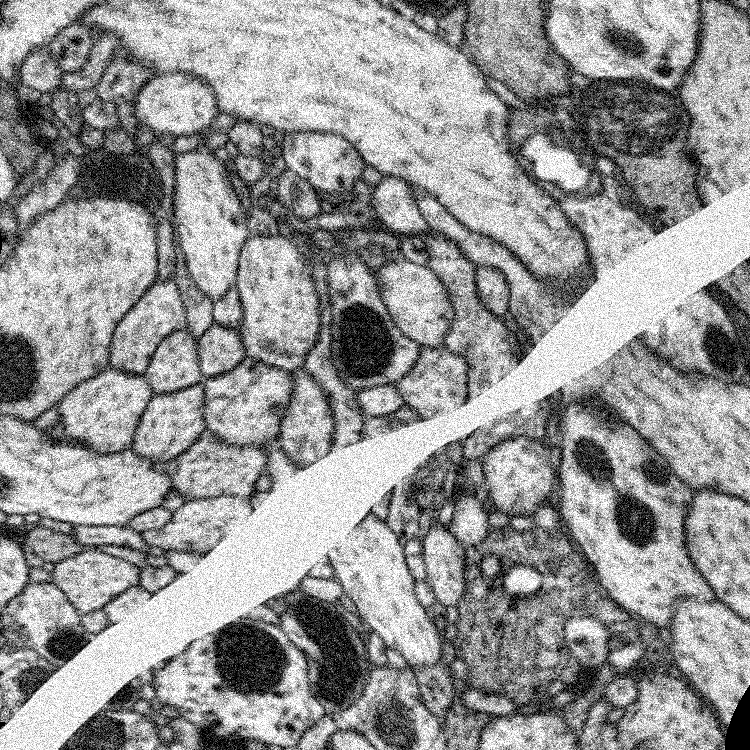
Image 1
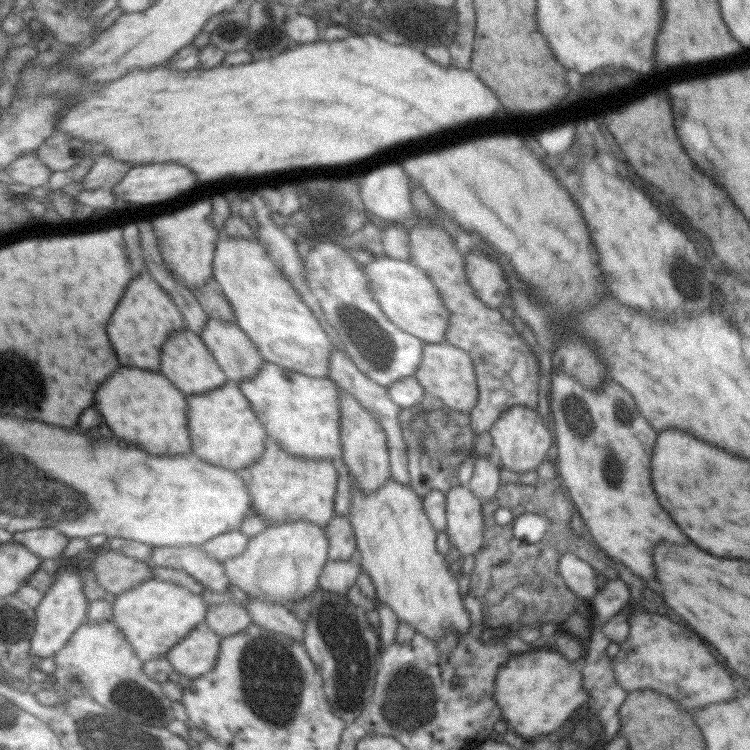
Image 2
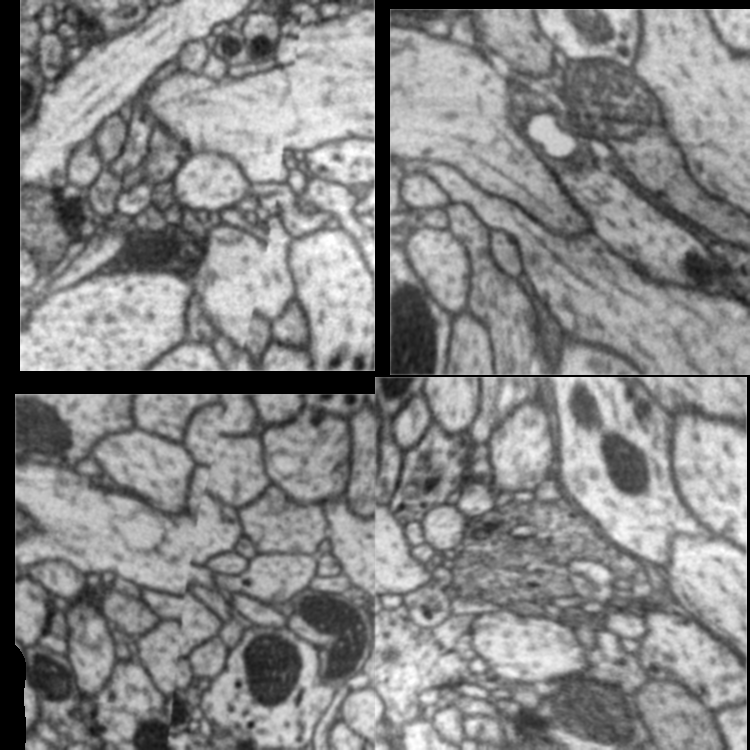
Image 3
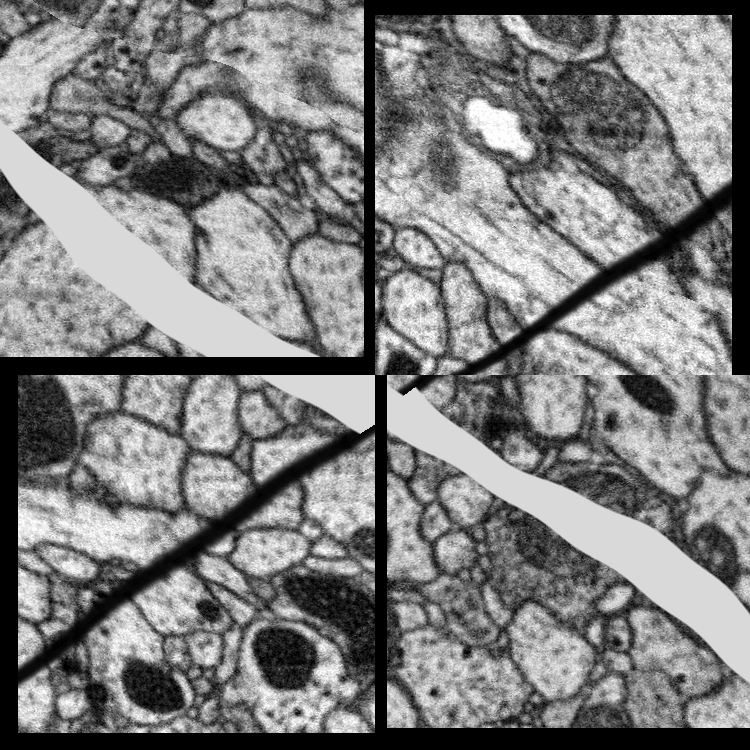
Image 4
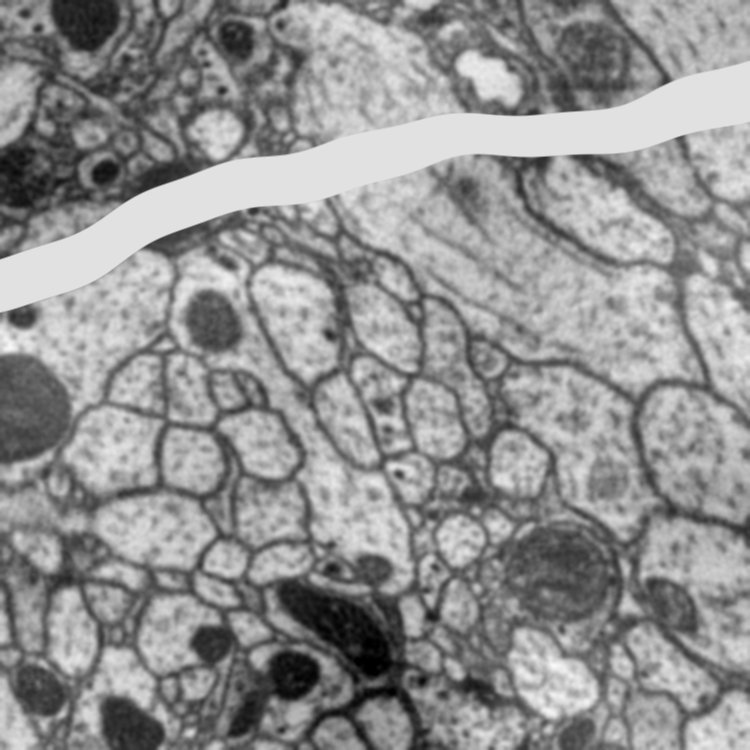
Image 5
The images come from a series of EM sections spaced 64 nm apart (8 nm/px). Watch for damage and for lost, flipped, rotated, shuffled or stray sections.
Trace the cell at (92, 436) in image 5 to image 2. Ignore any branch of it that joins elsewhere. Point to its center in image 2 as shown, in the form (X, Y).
(149, 408)

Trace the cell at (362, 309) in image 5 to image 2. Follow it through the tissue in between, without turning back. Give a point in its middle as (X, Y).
(410, 299)

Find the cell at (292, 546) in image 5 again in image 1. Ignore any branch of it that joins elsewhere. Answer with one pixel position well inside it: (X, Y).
(208, 526)

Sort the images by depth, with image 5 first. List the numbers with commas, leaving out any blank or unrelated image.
5, 4, 3, 1, 2

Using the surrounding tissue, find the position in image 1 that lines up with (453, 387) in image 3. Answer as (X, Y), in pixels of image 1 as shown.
(434, 395)

